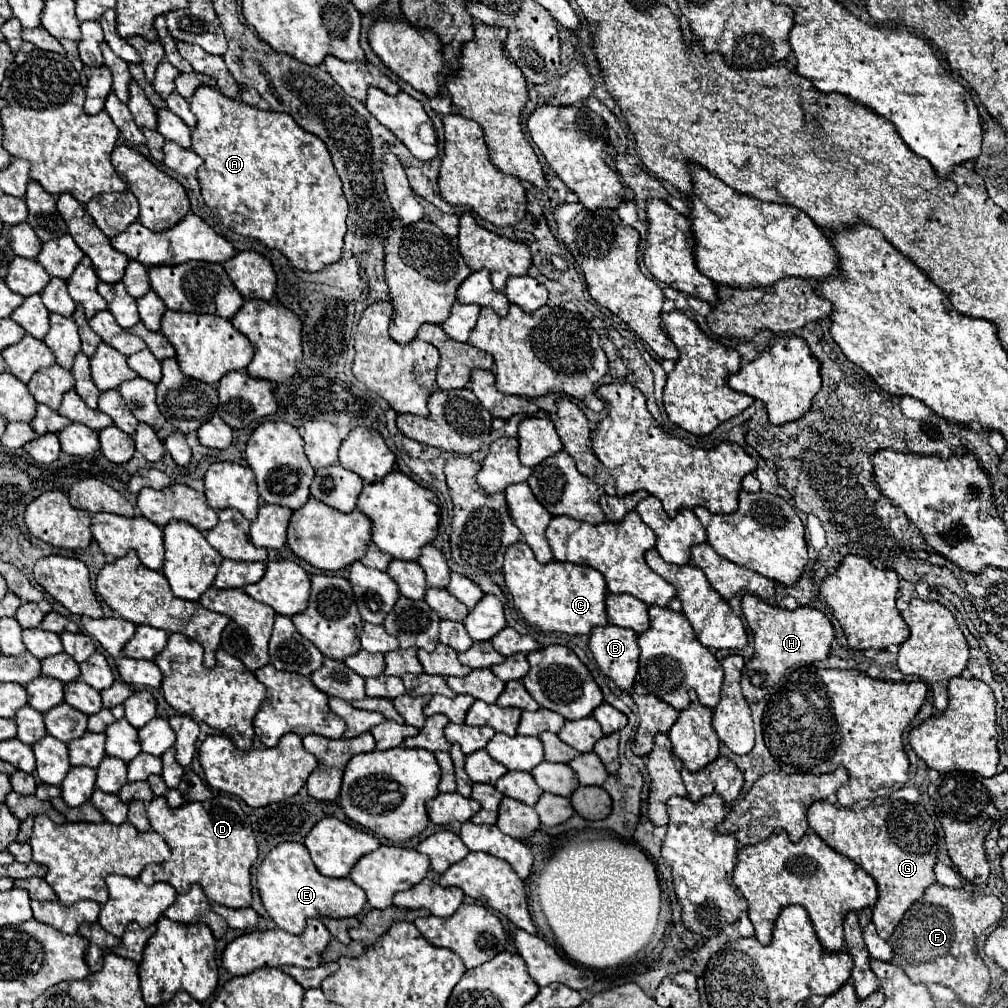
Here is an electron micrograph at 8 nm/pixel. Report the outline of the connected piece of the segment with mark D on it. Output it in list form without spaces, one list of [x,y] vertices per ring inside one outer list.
[[[156,796],[148,804],[148,820],[152,830],[162,834],[170,846],[172,858],[160,866],[158,874],[156,868],[144,868],[140,874],[144,884],[168,882],[178,894],[188,892],[192,884],[200,884],[210,902],[226,908],[250,906],[250,866],[258,856],[258,846],[250,820],[236,798],[216,796],[206,802],[188,802],[180,808],[170,808],[164,796]]]

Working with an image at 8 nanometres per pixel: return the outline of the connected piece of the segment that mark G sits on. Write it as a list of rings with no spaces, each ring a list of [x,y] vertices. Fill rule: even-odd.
[[[888,798],[876,806],[860,810],[830,804],[826,800],[814,802],[806,812],[810,828],[836,852],[848,856],[862,866],[878,886],[878,900],[872,908],[872,922],[880,938],[890,938],[904,912],[916,902],[934,880],[936,864],[936,826],[930,814],[920,804]]]

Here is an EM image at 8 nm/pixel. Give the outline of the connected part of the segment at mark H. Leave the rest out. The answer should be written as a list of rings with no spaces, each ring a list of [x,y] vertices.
[[[744,594],[742,612],[754,634],[754,656],[746,662],[742,670],[742,694],[748,702],[758,702],[766,688],[778,682],[786,670],[809,666],[828,658],[830,644],[834,640],[834,628],[826,614],[822,614],[820,610],[810,606],[784,610],[762,602],[754,594]]]

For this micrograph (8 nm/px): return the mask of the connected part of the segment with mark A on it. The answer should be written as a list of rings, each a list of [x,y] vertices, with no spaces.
[[[200,86],[194,92],[190,110],[198,118],[198,124],[192,130],[192,150],[204,160],[198,168],[202,198],[222,224],[236,234],[254,238],[264,246],[278,250],[298,270],[320,272],[338,262],[346,234],[348,202],[324,142],[302,130],[292,116],[284,112],[258,110],[226,98],[220,90],[210,86]]]

